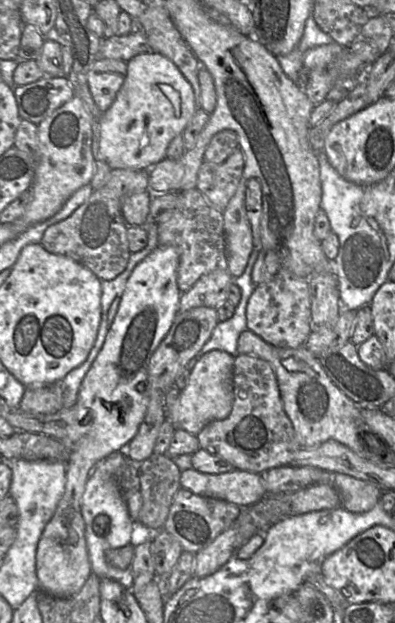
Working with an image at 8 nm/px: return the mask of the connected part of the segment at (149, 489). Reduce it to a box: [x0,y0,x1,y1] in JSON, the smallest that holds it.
[138,453,181,531]

